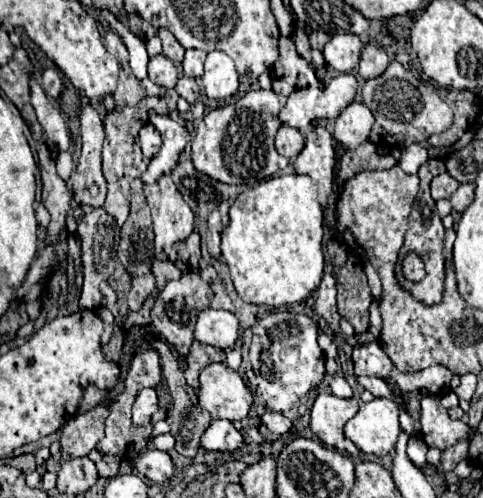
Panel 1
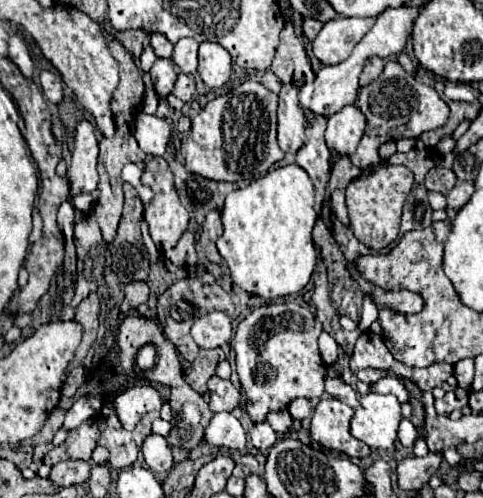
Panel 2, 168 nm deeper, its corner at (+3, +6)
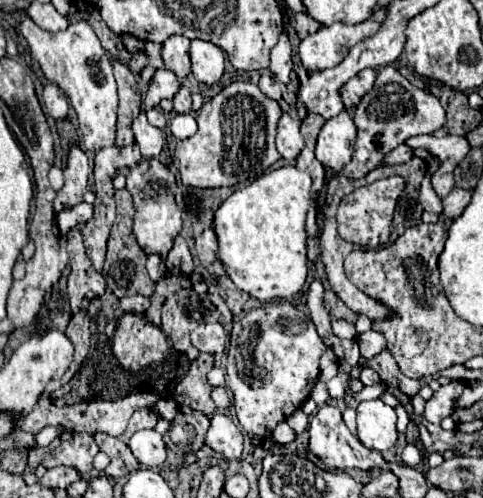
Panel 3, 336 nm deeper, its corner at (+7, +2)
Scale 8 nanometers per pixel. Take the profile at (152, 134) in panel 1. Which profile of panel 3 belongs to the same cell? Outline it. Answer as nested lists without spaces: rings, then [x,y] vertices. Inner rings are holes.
[[[141,112],[135,118],[135,122],[133,122],[133,134],[135,134],[137,146],[141,148],[143,158],[159,158],[165,134],[163,134],[163,130],[159,130],[159,128],[155,128],[155,126],[151,126],[147,122],[145,112]]]

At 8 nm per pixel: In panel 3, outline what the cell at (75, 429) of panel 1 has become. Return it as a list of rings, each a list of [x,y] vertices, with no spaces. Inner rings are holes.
[[[75,434],[71,440],[61,442],[59,448],[53,450],[53,454],[47,454],[42,461],[42,465],[49,469],[59,465],[73,466],[75,470],[91,472],[93,466],[93,456],[99,452],[95,440],[91,434]]]

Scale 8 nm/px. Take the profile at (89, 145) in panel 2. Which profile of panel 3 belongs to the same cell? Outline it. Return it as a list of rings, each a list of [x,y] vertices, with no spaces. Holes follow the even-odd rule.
[[[75,144],[69,150],[69,160],[65,168],[65,184],[57,192],[57,198],[53,202],[55,212],[67,210],[83,202],[83,192],[87,190],[87,176],[89,176],[87,154],[81,150],[81,146]]]

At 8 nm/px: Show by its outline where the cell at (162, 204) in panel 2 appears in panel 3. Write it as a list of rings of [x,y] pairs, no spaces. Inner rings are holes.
[[[143,158],[127,174],[127,190],[131,192],[133,206],[135,206],[133,234],[145,254],[157,254],[157,256],[165,258],[173,246],[173,238],[181,230],[181,216],[179,216],[179,210],[175,204],[175,194],[173,194],[175,188],[177,188],[175,176],[157,158],[151,158],[151,160]]]

